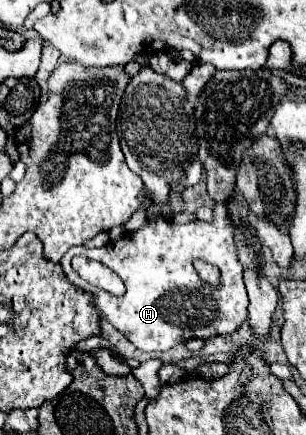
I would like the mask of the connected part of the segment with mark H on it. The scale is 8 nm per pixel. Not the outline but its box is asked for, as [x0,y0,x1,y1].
[61,203,247,351]

